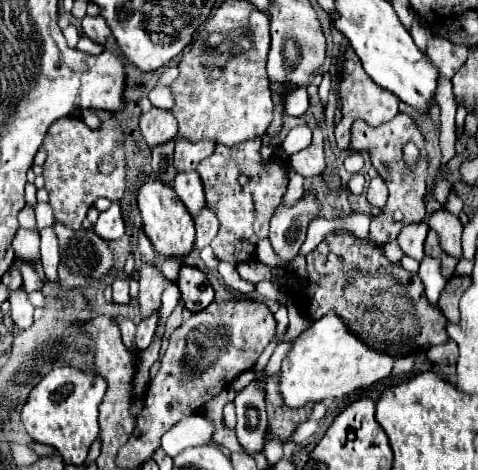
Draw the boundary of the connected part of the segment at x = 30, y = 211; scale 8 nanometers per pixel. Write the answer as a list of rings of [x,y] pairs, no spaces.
[[[26,204],[20,214],[18,214],[18,220],[20,220],[20,226],[22,228],[36,228],[36,218],[34,218],[34,208],[30,204]]]

